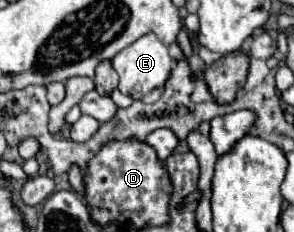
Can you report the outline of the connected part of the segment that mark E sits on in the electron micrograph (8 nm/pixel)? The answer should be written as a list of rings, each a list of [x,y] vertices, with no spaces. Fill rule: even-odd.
[[[147,33],[147,35],[139,37],[135,43],[131,43],[129,47],[125,47],[123,51],[119,51],[113,57],[111,65],[113,65],[113,69],[117,71],[117,75],[121,79],[119,81],[119,91],[123,95],[133,97],[133,99],[141,99],[145,93],[165,85],[165,81],[169,79],[169,73],[175,65],[175,59],[169,55],[167,47],[153,33]]]

